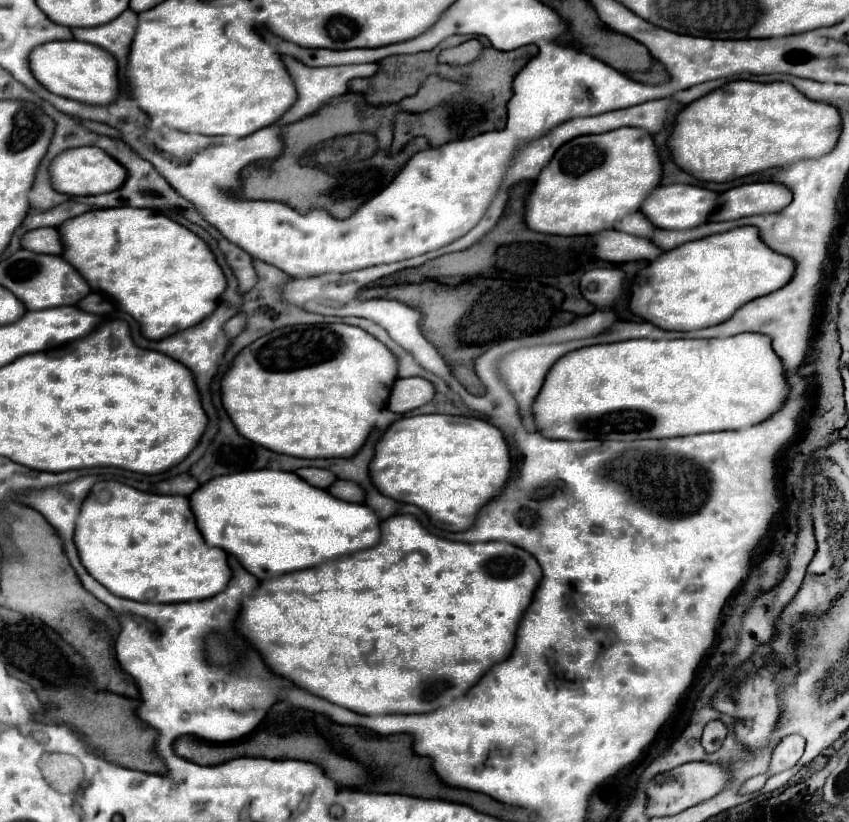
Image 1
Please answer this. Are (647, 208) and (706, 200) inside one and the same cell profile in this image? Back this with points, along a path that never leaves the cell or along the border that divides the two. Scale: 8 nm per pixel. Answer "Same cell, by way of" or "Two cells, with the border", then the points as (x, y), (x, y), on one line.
Same cell, by way of (665, 207), (701, 206)

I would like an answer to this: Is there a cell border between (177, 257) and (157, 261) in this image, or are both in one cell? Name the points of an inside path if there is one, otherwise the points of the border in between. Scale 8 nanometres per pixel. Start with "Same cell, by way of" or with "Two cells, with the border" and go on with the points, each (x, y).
Same cell, by way of (168, 251)

